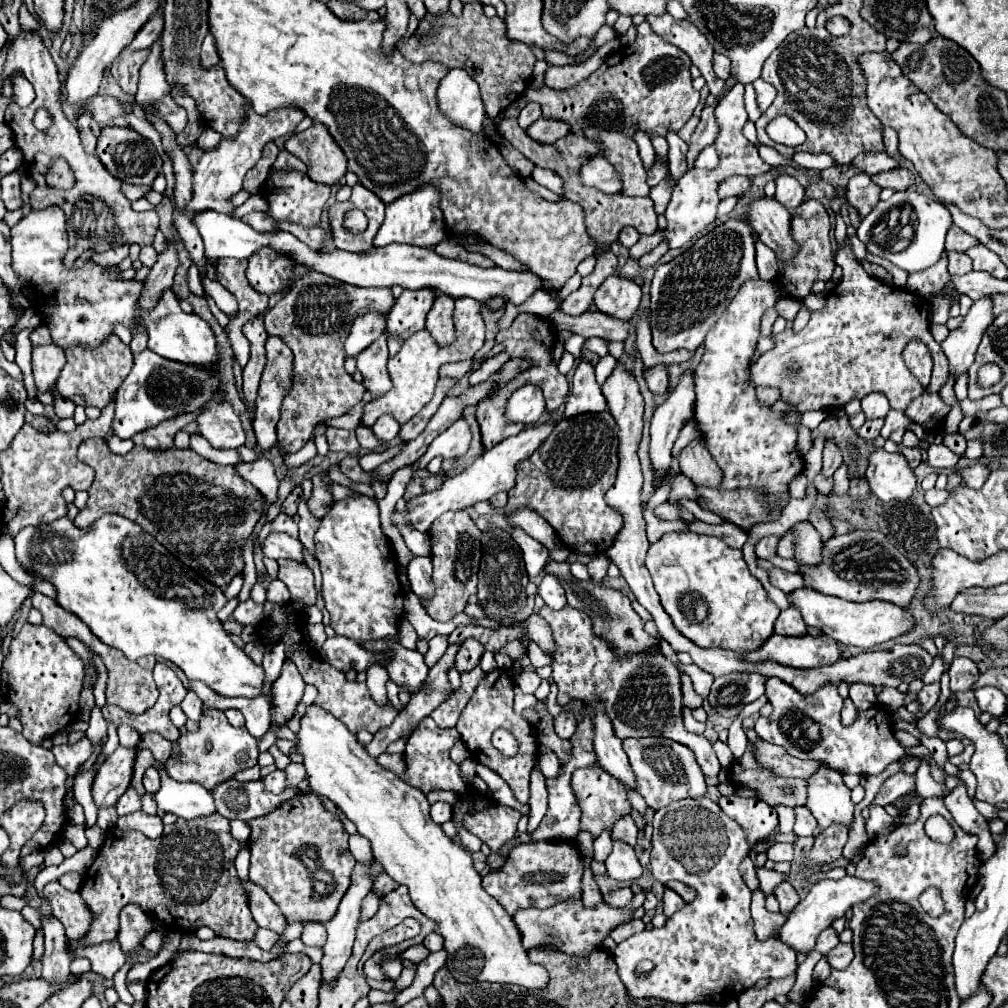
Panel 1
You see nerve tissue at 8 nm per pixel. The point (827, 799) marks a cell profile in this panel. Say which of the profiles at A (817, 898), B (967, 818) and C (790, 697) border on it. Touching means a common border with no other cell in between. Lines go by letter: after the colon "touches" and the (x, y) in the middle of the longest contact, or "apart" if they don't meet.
A: apart
B: apart
C: touches (831, 767)

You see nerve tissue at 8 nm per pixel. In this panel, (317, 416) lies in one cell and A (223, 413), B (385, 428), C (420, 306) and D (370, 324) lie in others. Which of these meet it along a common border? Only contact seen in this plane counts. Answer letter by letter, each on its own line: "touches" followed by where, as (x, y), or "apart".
A: apart
B: apart
C: touches (391, 307)
D: touches (351, 324)

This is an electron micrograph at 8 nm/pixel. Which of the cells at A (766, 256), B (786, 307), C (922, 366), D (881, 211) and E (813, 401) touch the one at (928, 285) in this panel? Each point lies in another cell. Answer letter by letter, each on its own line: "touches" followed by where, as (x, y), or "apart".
A: apart
B: apart
C: apart
D: touches (927, 267)
E: touches (914, 293)

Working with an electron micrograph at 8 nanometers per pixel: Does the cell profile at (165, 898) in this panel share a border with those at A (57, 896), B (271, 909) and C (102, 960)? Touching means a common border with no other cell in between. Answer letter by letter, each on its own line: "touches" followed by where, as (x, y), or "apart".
A: touches (90, 920)
B: touches (249, 903)
C: touches (96, 944)

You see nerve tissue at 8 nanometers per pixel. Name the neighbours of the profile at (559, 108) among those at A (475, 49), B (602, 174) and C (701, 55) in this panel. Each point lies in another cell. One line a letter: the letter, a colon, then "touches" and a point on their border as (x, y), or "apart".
A: touches (523, 91)
B: touches (615, 170)
C: touches (668, 42)

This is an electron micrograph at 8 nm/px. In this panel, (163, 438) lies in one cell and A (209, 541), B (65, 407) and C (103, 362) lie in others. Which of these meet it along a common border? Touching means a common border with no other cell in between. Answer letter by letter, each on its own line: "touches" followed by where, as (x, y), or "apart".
A: touches (153, 449)
B: apart
C: apart

